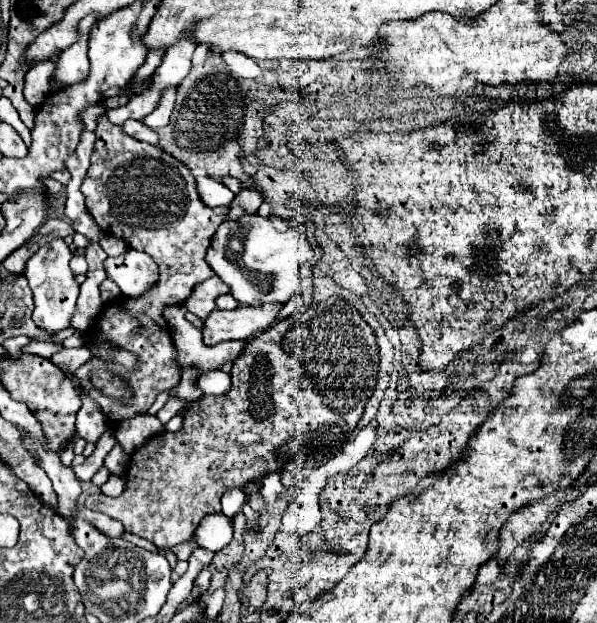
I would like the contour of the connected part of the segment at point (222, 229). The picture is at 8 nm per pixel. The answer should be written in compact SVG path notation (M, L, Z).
M249 213L239 219L221 223L211 239L205 261L209 267L231 287L231 295L241 305L263 303L287 303L291 295L301 289L301 267L315 255L313 245L307 239L307 227L287 221L287 231L277 231L273 217Z

